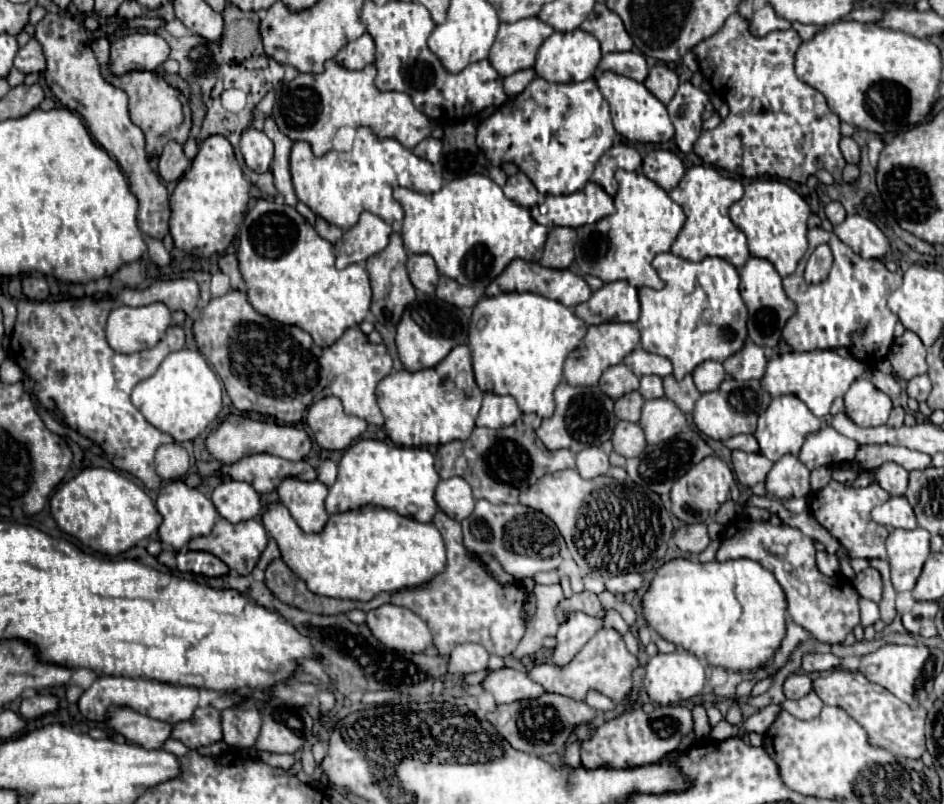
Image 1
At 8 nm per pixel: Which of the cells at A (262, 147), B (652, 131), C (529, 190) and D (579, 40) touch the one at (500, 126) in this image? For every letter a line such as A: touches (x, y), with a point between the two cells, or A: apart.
A: apart
B: touches (608, 106)
C: touches (532, 183)
D: touches (563, 82)

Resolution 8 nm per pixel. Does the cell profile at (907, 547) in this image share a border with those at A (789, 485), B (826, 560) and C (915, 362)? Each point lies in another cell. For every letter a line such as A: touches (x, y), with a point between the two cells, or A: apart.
A: apart
B: apart
C: apart

